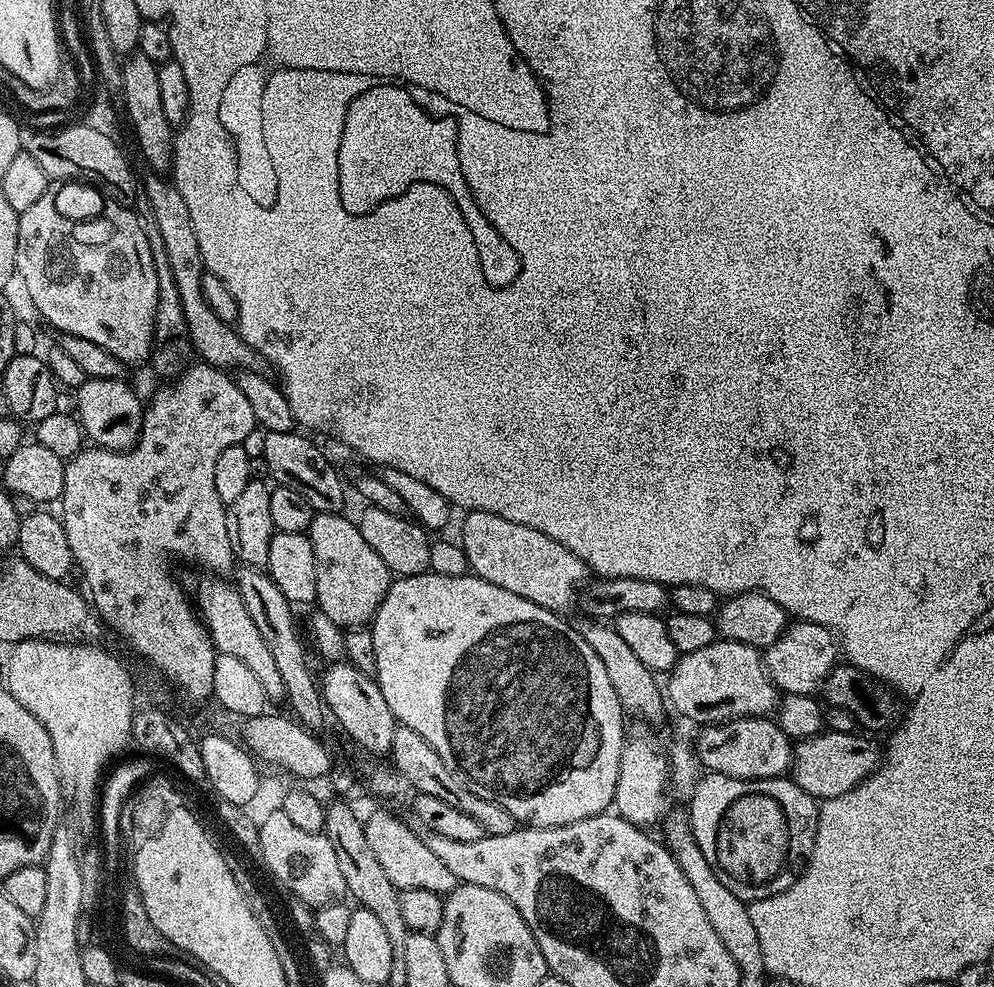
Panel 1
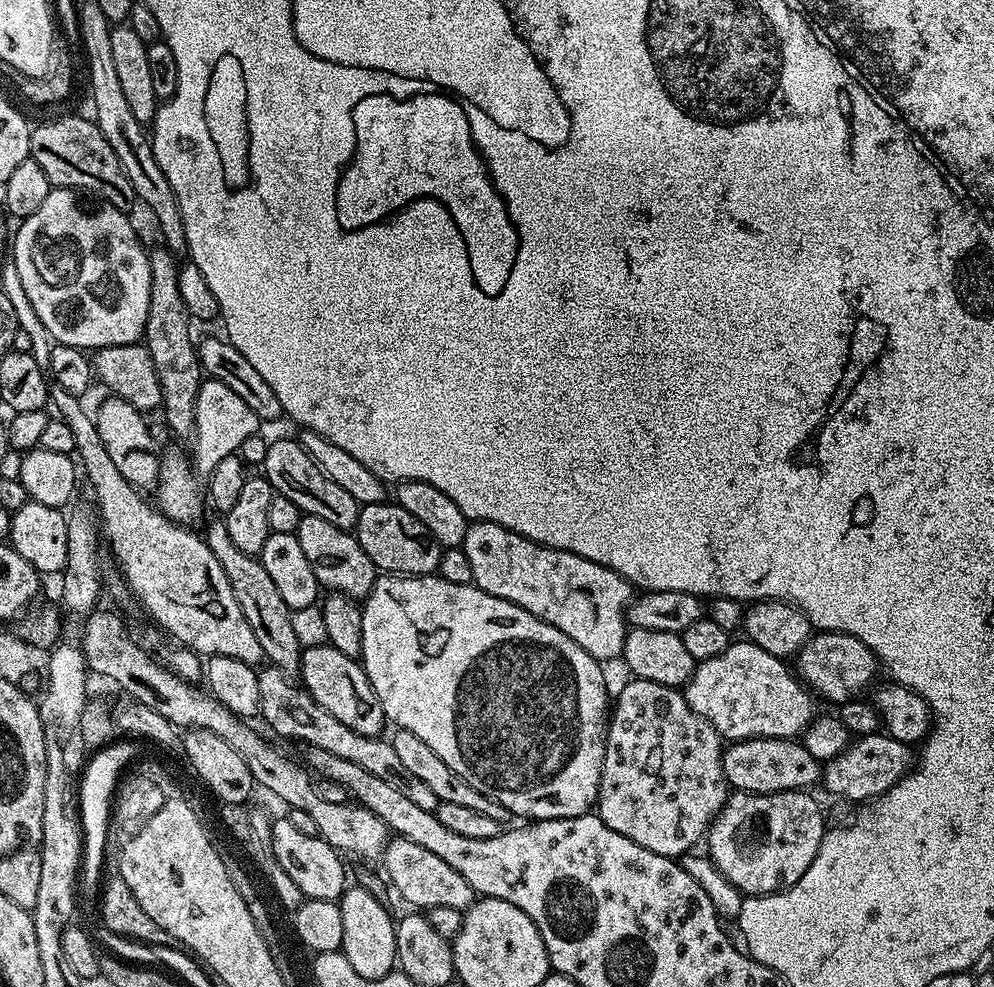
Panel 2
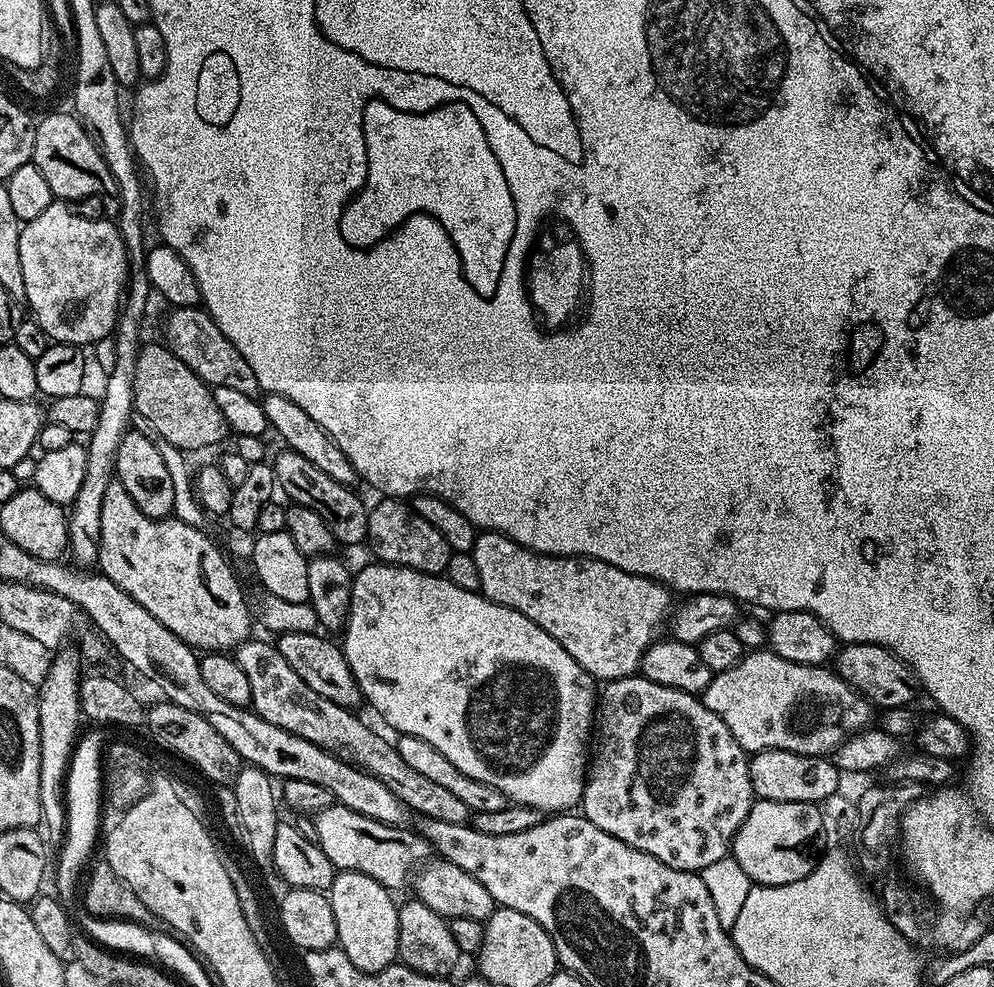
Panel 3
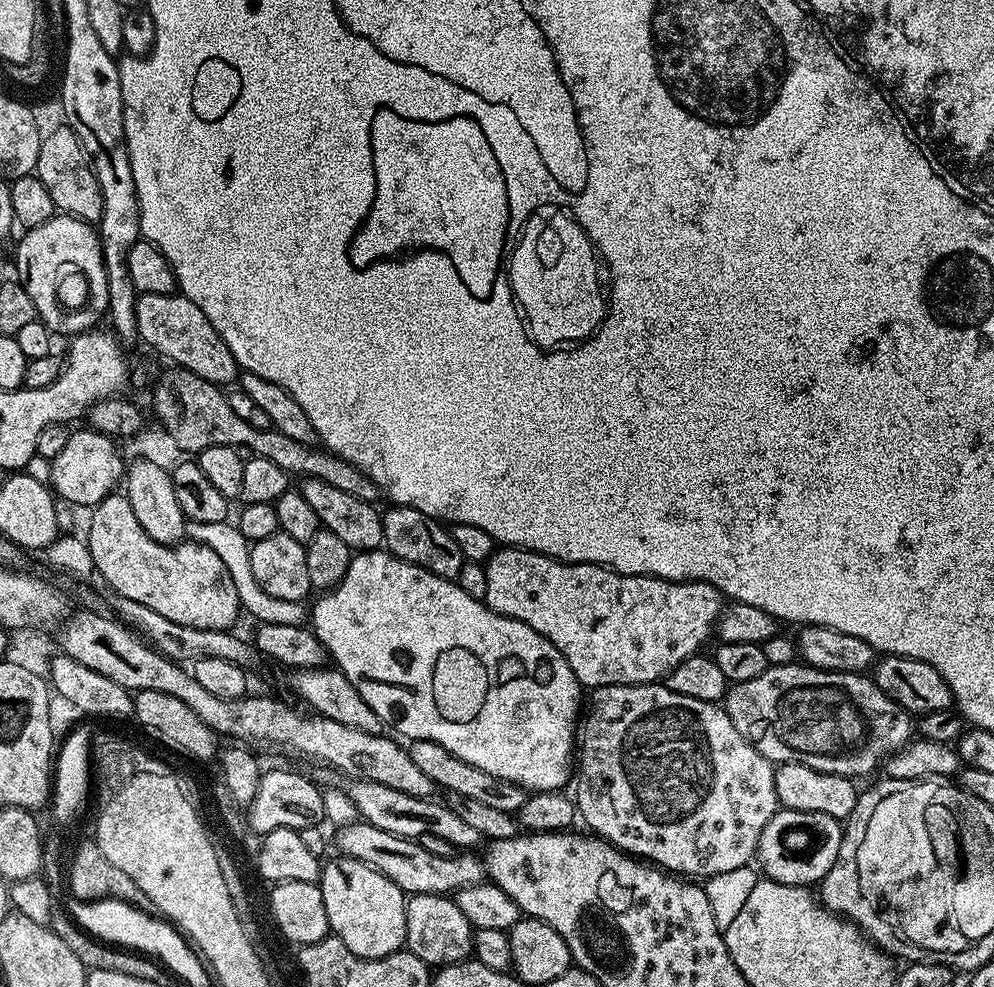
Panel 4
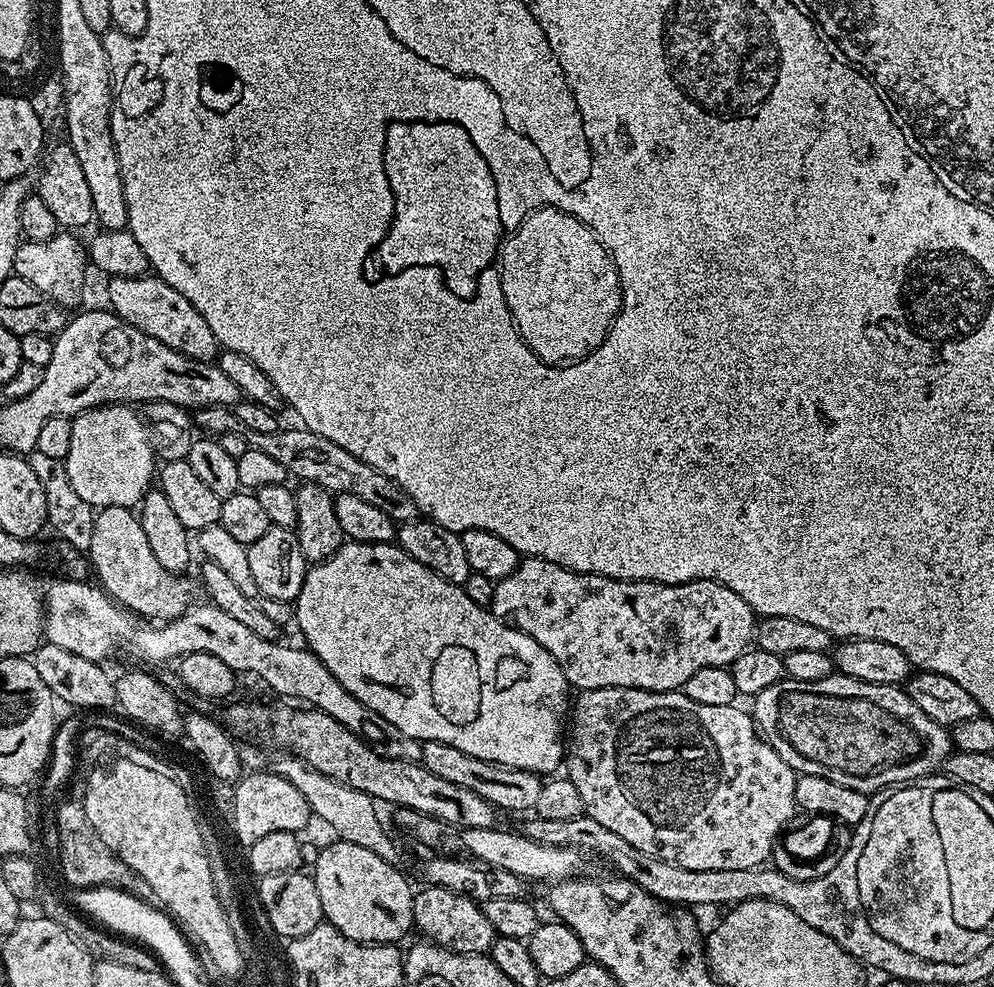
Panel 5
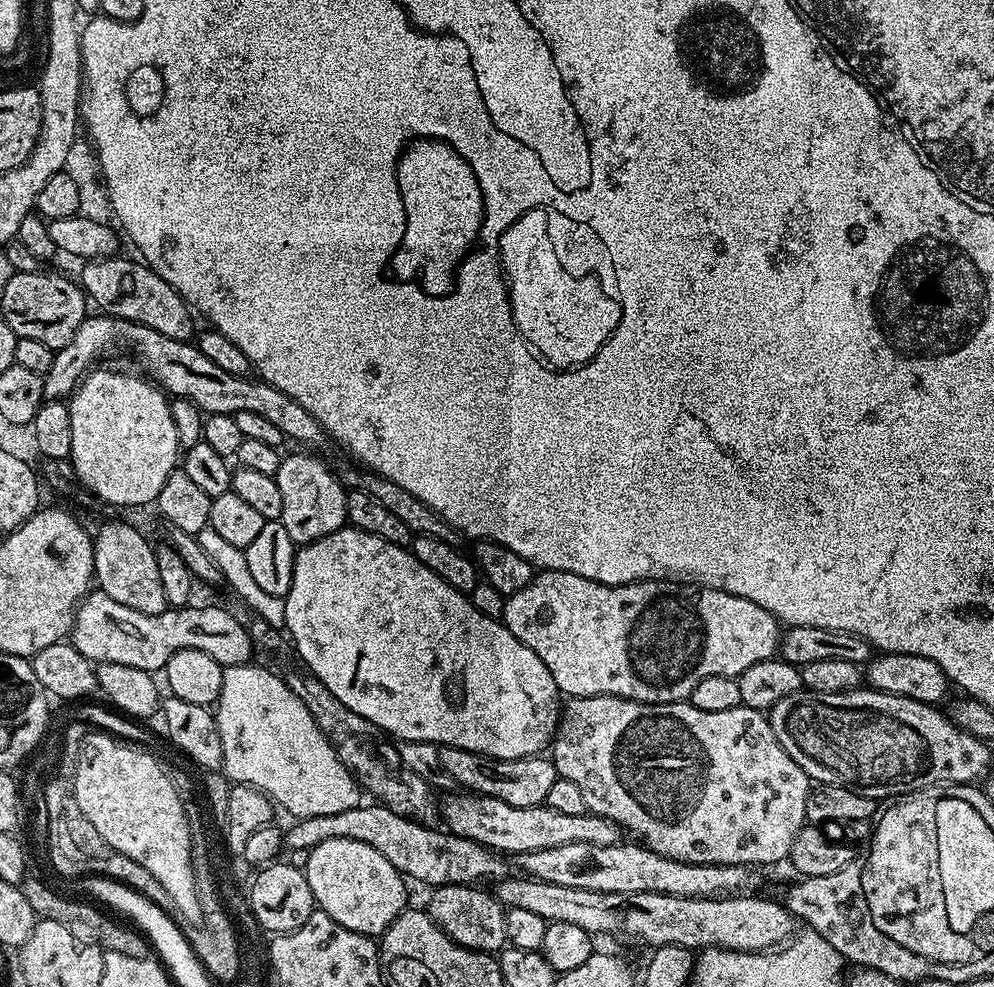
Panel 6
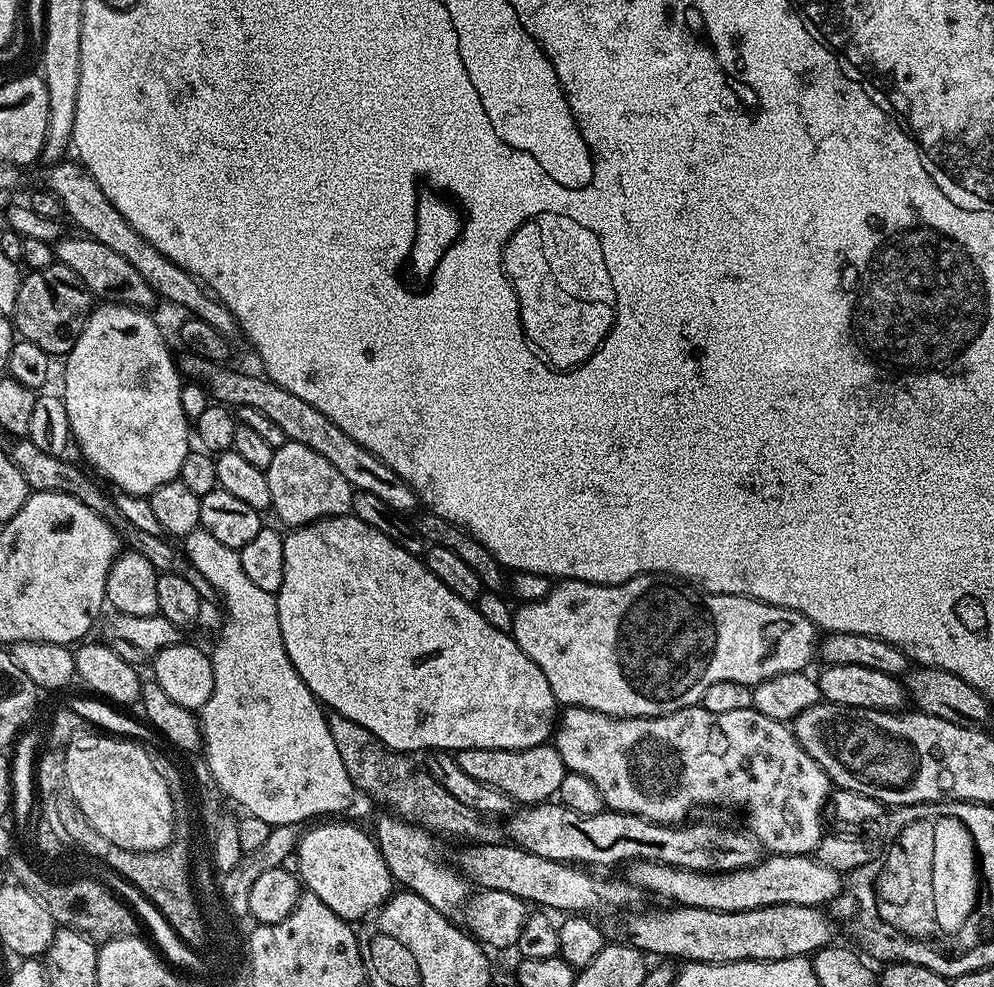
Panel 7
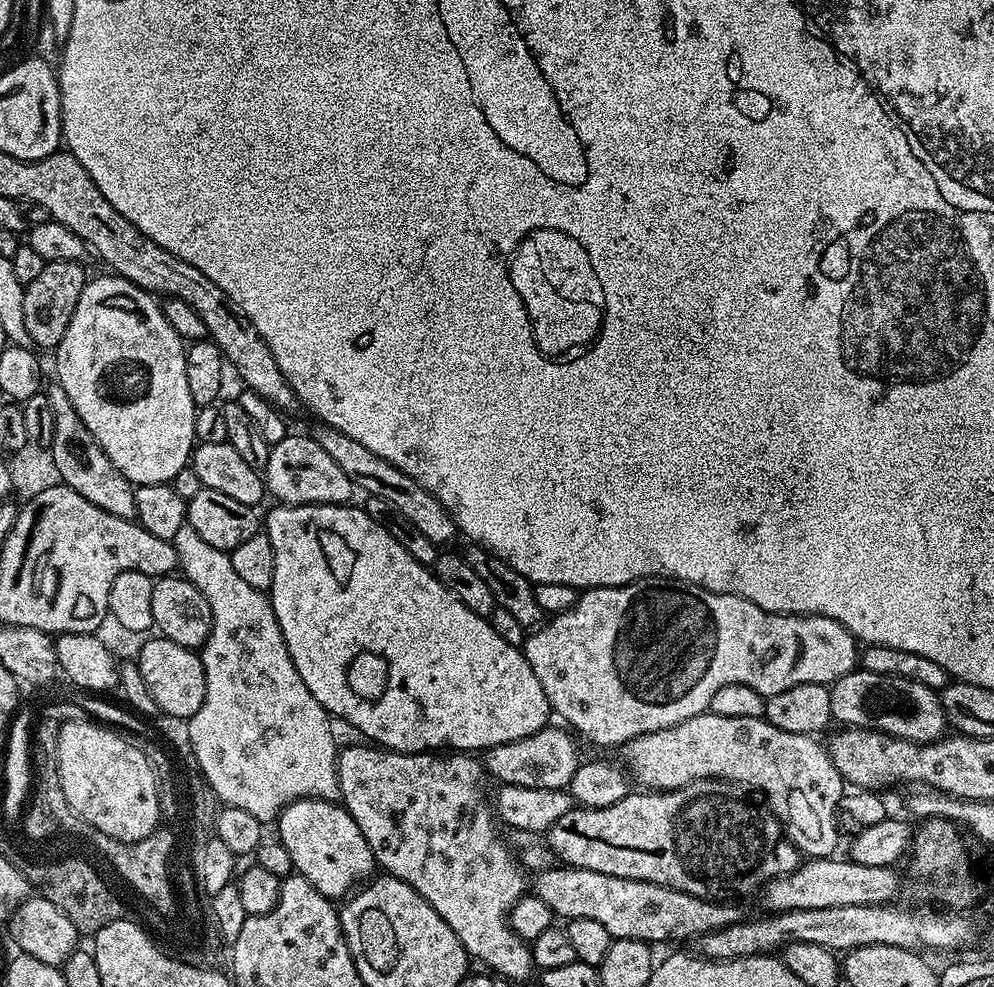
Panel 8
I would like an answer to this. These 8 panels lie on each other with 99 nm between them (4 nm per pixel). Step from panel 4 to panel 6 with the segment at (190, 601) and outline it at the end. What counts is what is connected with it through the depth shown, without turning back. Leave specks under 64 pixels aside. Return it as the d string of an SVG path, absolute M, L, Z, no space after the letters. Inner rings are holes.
M112 520L94 532L95 583L99 591L110 594L114 602L130 606L142 614L158 614L169 607L166 594L162 594L162 578L158 578L156 548L148 545L148 540L132 524Z

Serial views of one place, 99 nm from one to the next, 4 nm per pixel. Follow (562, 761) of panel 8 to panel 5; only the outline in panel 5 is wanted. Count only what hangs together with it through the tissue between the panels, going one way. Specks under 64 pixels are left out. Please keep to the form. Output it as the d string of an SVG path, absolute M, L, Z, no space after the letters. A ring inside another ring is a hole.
M437 740L423 741L420 745L419 763L423 764L426 770L430 770L430 774L438 774L438 778L443 778L446 782L454 782L454 786L462 786L462 790L470 790L478 794L478 798L482 798L501 813L531 813L538 802L542 780L537 773L507 768L501 764L486 762L482 758L474 758L458 750L458 746L453 744Z

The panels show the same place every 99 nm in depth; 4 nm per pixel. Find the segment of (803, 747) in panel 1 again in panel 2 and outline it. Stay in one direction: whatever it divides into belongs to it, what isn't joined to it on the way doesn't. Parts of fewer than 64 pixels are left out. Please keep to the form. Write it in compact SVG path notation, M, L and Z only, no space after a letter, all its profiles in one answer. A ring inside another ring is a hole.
M883 731L875 732L869 736L861 736L853 739L848 747L842 750L833 760L827 761L822 768L822 788L825 788L832 796L841 796L844 800L864 800L871 802L884 792L889 792L899 785L900 779L907 776L914 767L913 745L898 742L893 736Z

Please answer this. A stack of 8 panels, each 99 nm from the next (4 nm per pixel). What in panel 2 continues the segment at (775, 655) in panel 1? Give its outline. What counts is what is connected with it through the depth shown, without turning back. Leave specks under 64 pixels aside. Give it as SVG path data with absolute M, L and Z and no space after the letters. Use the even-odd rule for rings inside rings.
M817 631L794 657L797 677L817 697L825 696L826 699L833 700L833 705L836 706L845 704L847 700L863 697L864 691L877 683L876 668L878 669L878 661L870 646L845 632Z

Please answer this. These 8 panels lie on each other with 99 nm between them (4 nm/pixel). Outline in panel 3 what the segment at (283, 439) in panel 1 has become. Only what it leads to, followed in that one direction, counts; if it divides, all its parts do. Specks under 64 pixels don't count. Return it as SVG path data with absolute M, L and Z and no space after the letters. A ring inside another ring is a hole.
M281 450L274 459L276 469L276 483L281 493L289 496L292 504L301 504L314 514L318 514L326 522L326 526L332 531L333 541L340 544L361 544L368 538L368 513L369 505L360 501L360 496L347 484L334 482L334 478L328 477L323 470L318 470L302 454Z

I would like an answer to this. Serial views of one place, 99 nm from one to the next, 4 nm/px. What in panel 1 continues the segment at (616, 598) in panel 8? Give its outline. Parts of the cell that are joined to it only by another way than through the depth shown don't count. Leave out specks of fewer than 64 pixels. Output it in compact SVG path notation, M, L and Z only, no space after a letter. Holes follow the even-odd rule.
M468 510L463 516L458 543L464 548L471 575L480 576L494 586L502 586L502 590L510 590L510 594L518 594L518 598L526 598L551 612L567 613L567 608L575 600L577 603L578 593L585 583L584 575L589 575L590 572L582 562L582 558L578 558L578 554L566 550L562 542L546 538L546 534L542 534L542 530L534 530L534 526L522 526L522 522L510 522L510 518L502 518L486 510Z

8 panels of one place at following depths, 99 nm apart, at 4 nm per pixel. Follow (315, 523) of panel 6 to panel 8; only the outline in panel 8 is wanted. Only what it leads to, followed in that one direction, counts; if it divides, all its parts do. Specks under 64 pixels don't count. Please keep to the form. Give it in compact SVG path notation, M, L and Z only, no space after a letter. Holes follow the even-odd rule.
M290 434L282 442L271 445L262 475L267 495L281 504L346 504L353 499L354 486L348 475L308 434Z

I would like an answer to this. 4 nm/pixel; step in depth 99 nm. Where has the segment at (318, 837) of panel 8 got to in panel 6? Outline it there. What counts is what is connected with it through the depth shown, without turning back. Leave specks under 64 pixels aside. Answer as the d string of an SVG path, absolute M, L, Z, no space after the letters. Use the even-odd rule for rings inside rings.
M330 838L311 848L304 873L319 911L330 914L330 918L346 926L346 930L354 930L363 936L383 936L409 903L408 892L404 889L406 880L400 871L386 862L374 846L354 842L354 838Z

